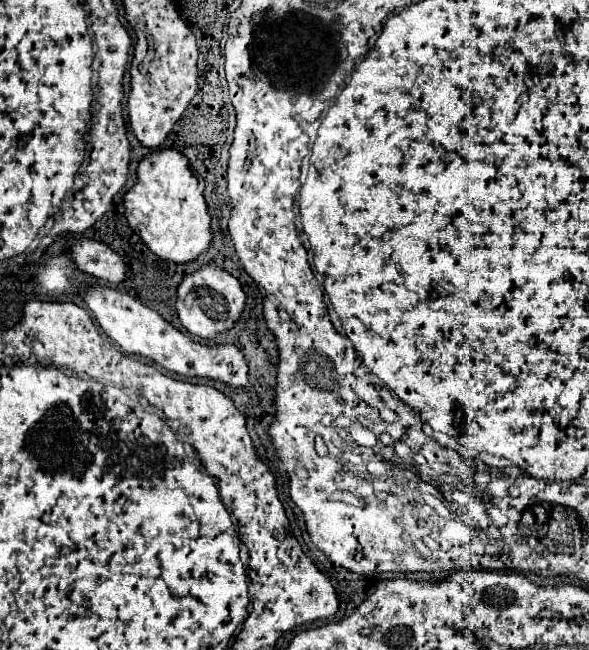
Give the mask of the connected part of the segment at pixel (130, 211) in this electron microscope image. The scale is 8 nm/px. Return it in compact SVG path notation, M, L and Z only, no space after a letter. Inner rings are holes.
M161 150L145 156L139 162L137 174L139 174L137 184L125 194L125 218L133 228L133 232L143 240L143 244L153 254L157 254L163 260L169 260L175 264L187 264L197 260L203 252L209 250L213 240L211 216L209 216L207 202L203 198L203 188L205 188L203 180L191 170L187 158L177 150Z

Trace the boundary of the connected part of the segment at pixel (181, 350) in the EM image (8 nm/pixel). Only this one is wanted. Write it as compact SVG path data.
M83 286L81 296L89 310L95 314L97 322L105 330L105 334L121 346L127 354L137 354L153 360L155 364L163 366L165 370L171 370L179 376L187 378L209 378L223 382L233 388L245 388L249 380L249 368L245 362L245 356L241 350L233 344L223 346L207 346L191 340L183 332L179 332L175 326L171 326L167 320L163 320L155 310L143 306L137 298L121 294L119 290L109 290L105 286Z

